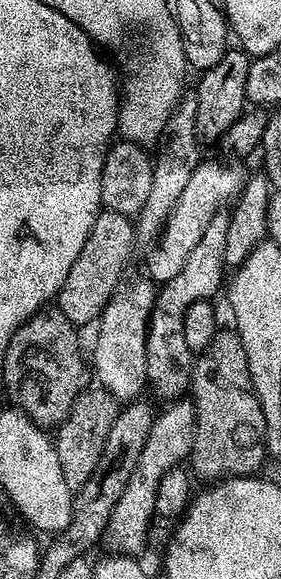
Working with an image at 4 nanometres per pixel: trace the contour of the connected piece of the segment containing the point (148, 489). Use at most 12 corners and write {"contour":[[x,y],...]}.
{"contour":[[191,398],[152,421],[108,518],[106,543],[140,557],[166,473],[192,453]]}

